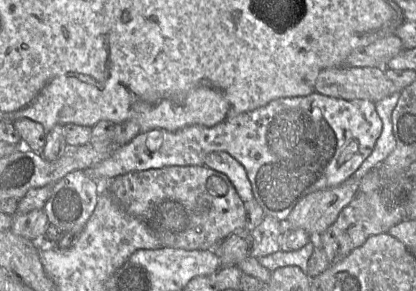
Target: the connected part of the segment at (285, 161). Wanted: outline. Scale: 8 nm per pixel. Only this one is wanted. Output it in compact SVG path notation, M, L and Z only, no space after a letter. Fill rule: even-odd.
M313 92L307 96L275 99L265 106L238 114L212 127L189 125L176 131L155 128L139 132L128 144L117 147L108 158L85 171L99 183L109 182L134 171L167 166L204 165L208 154L224 151L246 170L254 199L261 206L264 215L274 217L283 223L302 198L318 190L337 187L352 176L372 152L381 130L382 121L372 101L344 100ZM352 140L357 141L356 152L340 163L339 156L343 148Z

